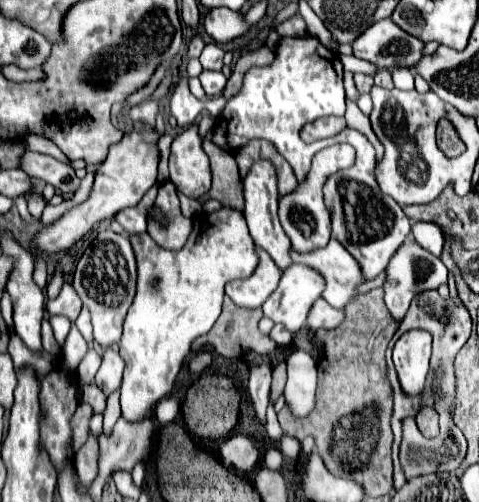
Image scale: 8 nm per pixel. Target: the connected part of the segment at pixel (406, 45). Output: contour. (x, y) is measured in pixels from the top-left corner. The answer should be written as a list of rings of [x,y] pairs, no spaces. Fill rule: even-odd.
[[[391,18],[369,26],[353,44],[357,58],[369,60],[379,68],[411,68],[423,58],[423,42],[403,32]]]

